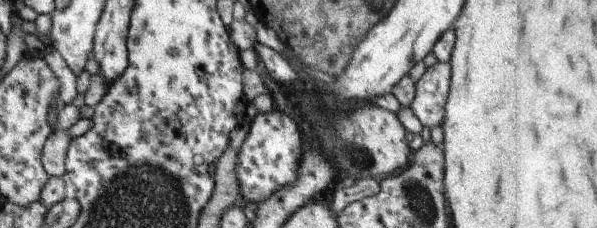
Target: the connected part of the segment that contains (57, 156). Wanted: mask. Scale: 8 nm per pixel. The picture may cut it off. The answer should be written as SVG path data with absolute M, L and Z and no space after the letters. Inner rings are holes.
M52 130L45 139L41 149L41 164L44 171L51 176L60 176L65 172L64 158L70 143L68 130Z

